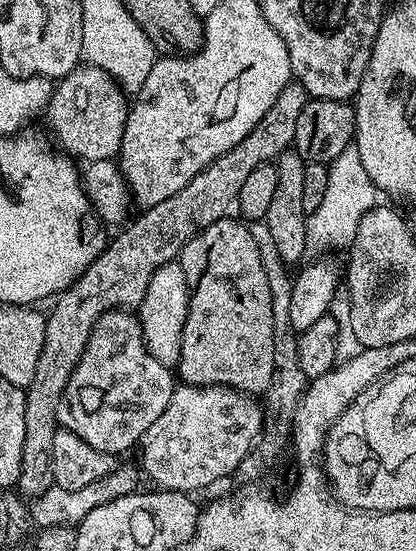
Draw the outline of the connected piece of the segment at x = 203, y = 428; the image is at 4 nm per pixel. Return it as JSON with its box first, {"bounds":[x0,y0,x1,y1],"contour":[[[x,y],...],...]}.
{"bounds":[139,385,262,493],"contour":[[[188,385],[178,386],[172,393],[171,401],[168,402],[166,409],[163,411],[163,415],[154,422],[139,444],[139,452],[141,451],[141,463],[139,467],[142,472],[145,471],[154,479],[158,488],[166,491],[184,491],[186,493],[197,493],[200,487],[209,487],[216,479],[225,479],[228,475],[232,476],[236,472],[237,466],[245,457],[252,447],[259,442],[262,438],[262,404],[257,403],[256,398],[250,397],[246,392],[237,391],[234,387],[191,387]]]}

